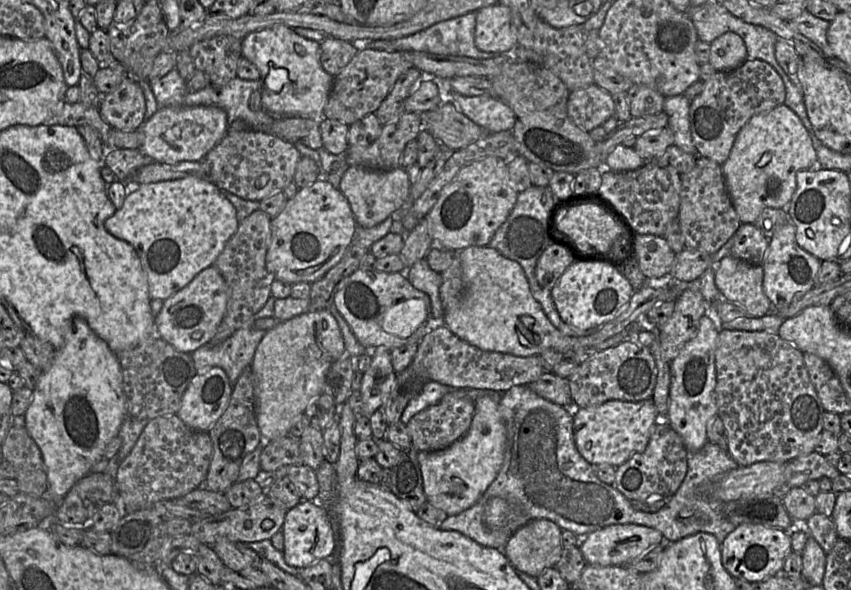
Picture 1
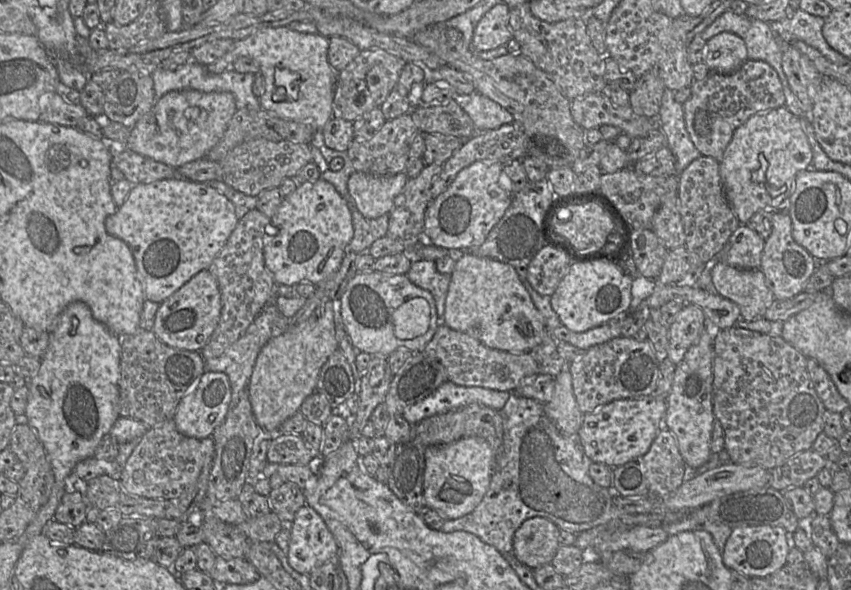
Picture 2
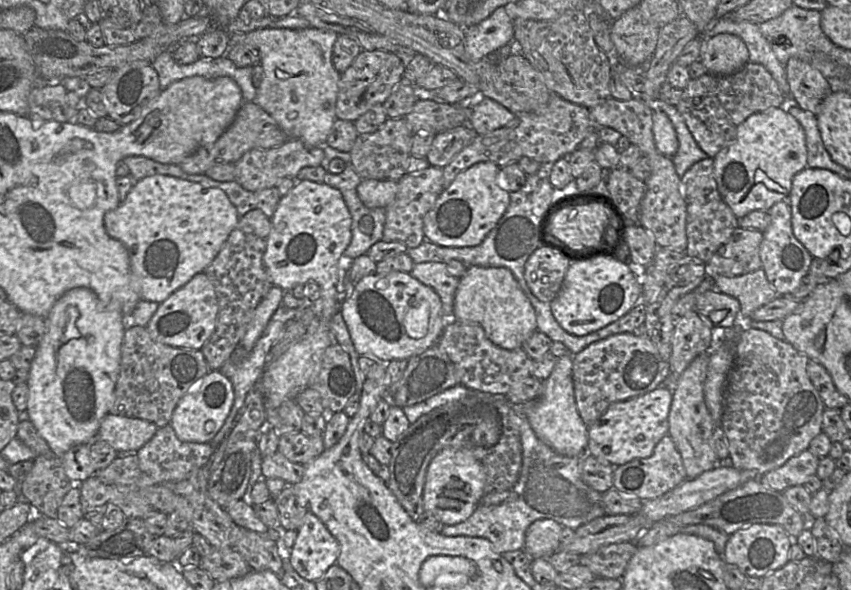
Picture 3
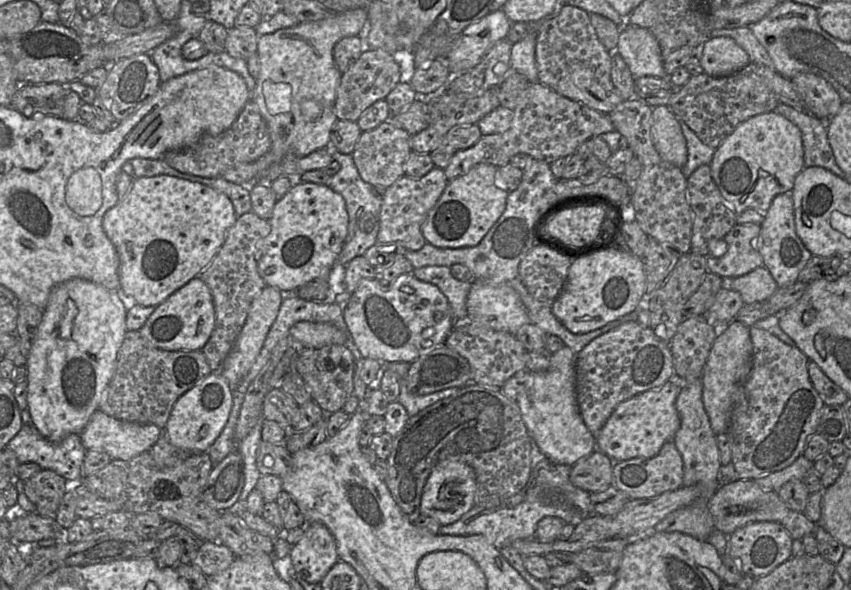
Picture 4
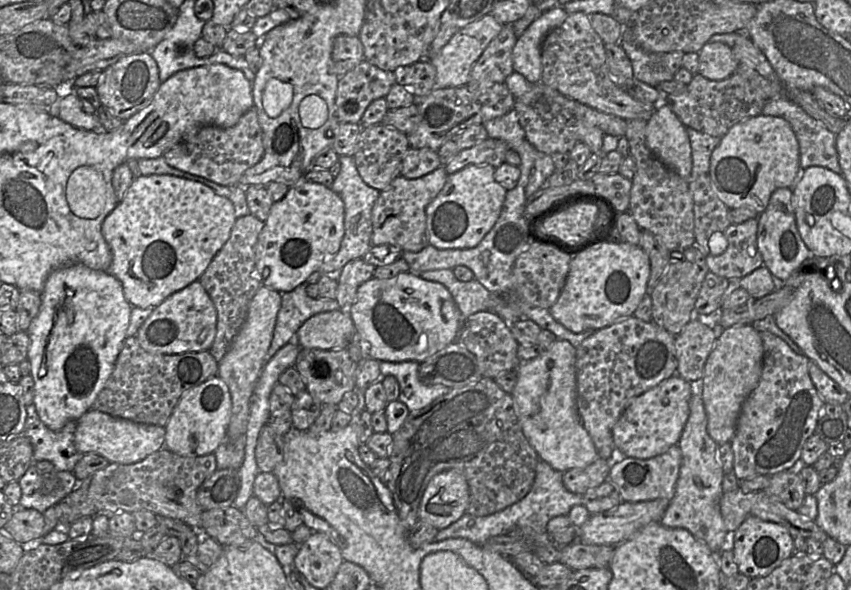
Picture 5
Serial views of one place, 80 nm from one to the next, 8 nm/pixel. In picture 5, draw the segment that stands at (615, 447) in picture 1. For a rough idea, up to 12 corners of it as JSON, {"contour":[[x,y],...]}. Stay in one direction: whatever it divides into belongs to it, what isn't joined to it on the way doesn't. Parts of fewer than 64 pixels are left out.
{"contour":[[678,374],[632,398],[612,429],[619,456],[677,445],[696,389]]}

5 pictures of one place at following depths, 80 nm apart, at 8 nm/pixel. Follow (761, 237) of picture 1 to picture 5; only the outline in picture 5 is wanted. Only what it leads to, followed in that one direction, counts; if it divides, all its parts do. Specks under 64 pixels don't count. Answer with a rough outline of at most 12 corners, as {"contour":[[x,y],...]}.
{"contour":[[758,217],[730,224],[728,246],[706,256],[710,272],[743,278],[763,266]]}

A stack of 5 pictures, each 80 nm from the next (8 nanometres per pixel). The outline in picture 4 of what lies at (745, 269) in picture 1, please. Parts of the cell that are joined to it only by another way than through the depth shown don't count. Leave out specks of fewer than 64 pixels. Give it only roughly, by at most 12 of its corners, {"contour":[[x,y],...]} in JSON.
{"contour":[[764,266],[722,279],[744,304],[765,302],[779,288]]}

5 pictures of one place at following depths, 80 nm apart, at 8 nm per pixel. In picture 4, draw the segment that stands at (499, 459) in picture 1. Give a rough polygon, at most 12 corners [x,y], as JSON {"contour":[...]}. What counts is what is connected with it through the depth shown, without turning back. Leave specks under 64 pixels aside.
{"contour":[[458,460],[434,466],[421,514],[441,526],[473,508],[476,474]]}

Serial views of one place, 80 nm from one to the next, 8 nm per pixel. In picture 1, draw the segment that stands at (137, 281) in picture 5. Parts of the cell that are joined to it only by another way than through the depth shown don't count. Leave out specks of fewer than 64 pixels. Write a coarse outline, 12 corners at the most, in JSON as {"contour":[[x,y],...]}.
{"contour":[[195,176],[128,190],[105,221],[151,299],[215,264],[238,225]]}

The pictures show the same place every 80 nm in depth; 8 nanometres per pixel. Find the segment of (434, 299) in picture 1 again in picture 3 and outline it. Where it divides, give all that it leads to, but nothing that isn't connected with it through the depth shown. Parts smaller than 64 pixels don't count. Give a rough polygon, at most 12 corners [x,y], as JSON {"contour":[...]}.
{"contour":[[417,263],[410,274],[440,296],[446,325],[460,278],[446,263]]}

